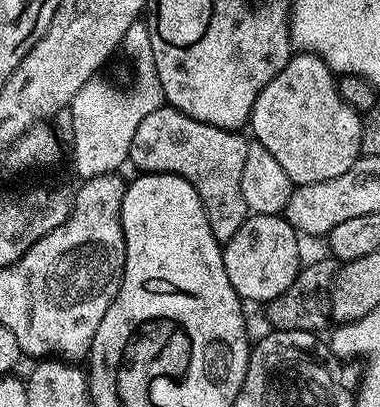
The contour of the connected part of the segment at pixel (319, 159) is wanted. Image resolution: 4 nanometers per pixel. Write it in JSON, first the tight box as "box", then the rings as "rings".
{"box":[247,53,363,185],"rings":[[[293,53],[290,54],[287,65],[283,69],[279,69],[279,73],[275,73],[275,77],[271,77],[271,81],[267,81],[267,85],[263,85],[263,93],[259,93],[259,97],[255,97],[255,105],[251,109],[247,127],[248,130],[253,130],[252,138],[261,143],[263,149],[267,149],[267,153],[271,153],[271,157],[275,157],[275,161],[279,161],[279,166],[287,172],[287,177],[291,177],[291,181],[295,185],[300,185],[315,181],[331,181],[331,177],[343,177],[343,173],[347,173],[347,169],[351,169],[351,165],[355,165],[355,161],[363,154],[361,150],[361,120],[362,116],[359,112],[351,105],[347,105],[347,101],[339,93],[335,72],[328,64],[324,63],[318,55]]]}

